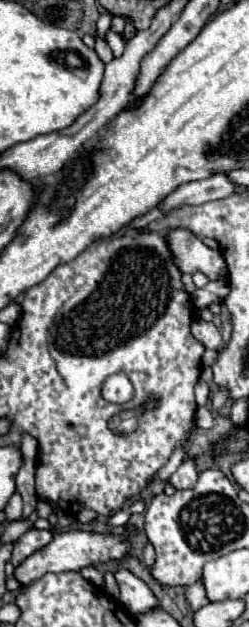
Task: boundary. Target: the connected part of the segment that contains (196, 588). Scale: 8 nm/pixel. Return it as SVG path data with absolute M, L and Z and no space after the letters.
M196 581L194 585L186 587L186 589L184 589L184 595L186 595L186 599L188 599L190 611L198 611L198 609L202 609L204 605L210 603L210 599L206 597L206 589L204 589L202 581Z

